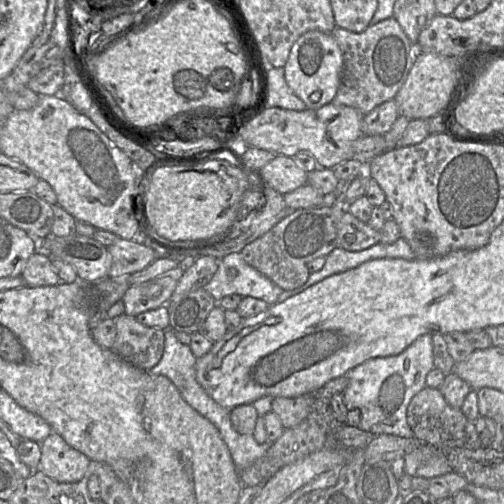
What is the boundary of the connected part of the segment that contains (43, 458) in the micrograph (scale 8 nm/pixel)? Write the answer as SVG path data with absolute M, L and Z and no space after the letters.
M55 432L40 443L40 451L39 471L60 483L80 481L91 461Z

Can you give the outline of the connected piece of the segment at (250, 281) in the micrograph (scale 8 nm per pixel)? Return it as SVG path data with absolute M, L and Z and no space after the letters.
M231 253L220 259L217 272L203 288L218 302L225 296L239 294L242 297L251 296L264 300L269 305L277 302L283 289L250 266L242 257L241 253Z

